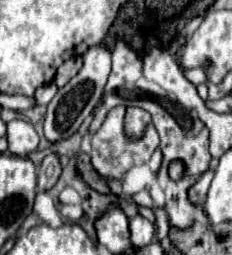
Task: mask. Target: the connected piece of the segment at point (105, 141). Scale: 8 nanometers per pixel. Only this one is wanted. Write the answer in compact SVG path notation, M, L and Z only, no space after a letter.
M118 105L118 107L110 109L110 113L106 115L102 127L96 133L92 133L92 153L90 153L92 167L104 179L118 179L118 181L122 181L122 175L128 169L132 169L134 165L148 163L150 157L152 157L152 153L160 145L160 137L158 137L156 129L152 125L148 127L148 133L146 133L146 137L142 141L128 141L124 137L124 111L126 111L124 105Z

